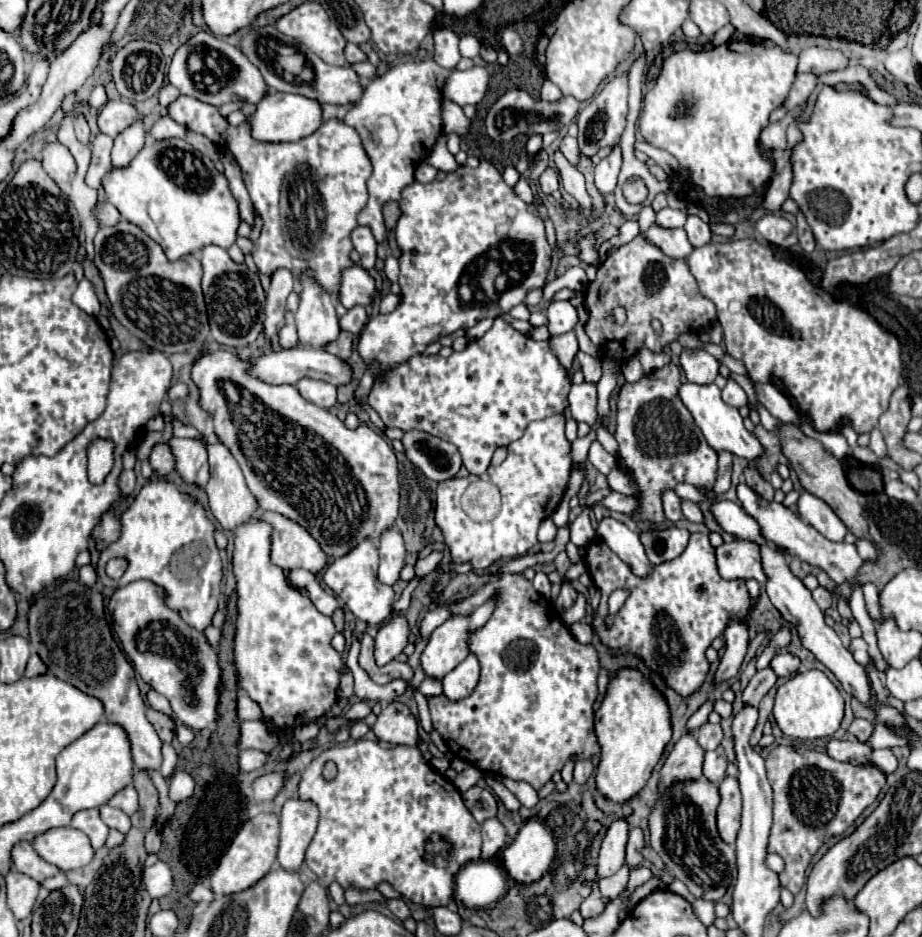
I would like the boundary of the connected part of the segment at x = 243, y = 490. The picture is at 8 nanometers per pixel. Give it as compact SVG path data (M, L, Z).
M208 445L208 461L210 461L210 481L206 485L206 493L208 493L208 503L210 503L210 511L216 517L216 521L222 525L222 529L230 529L234 531L236 525L240 525L240 521L248 521L248 517L252 517L252 513L258 513L258 505L254 495L250 493L244 475L236 463L236 459L232 457L232 453L222 445Z

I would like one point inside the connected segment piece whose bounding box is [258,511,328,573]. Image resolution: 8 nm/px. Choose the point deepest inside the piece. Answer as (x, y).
(292, 547)

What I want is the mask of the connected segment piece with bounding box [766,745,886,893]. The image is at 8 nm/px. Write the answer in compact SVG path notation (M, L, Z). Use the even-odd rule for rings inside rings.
M778 745L766 757L766 771L774 789L774 825L770 833L768 853L778 853L786 861L780 883L790 893L798 893L806 883L806 867L826 839L844 833L870 807L882 785L886 773L876 765L854 765L826 757L818 751L802 751L790 745Z

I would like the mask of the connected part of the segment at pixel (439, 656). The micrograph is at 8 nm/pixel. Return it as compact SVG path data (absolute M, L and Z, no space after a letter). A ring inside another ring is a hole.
M488 599L482 607L478 607L472 617L464 619L464 617L450 617L448 621L444 621L428 639L426 649L422 651L422 669L426 673L426 677L442 681L446 677L446 673L450 673L452 669L456 669L456 665L460 665L460 661L464 661L464 657L468 657L468 643L466 643L466 635L472 629L482 627L488 617L494 613L496 609L496 601Z

